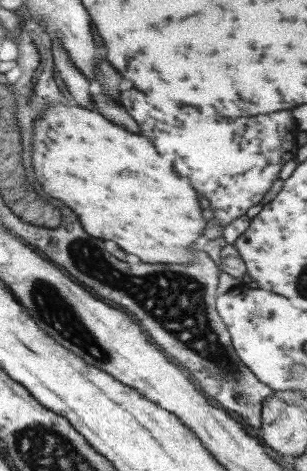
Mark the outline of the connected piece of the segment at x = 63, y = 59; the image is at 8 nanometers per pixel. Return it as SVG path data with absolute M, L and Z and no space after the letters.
M53 40L52 54L54 64L57 67L56 70L73 98L75 98L76 104L89 110L97 110L90 94L94 83L73 64L69 55L67 55L67 51L59 41Z

